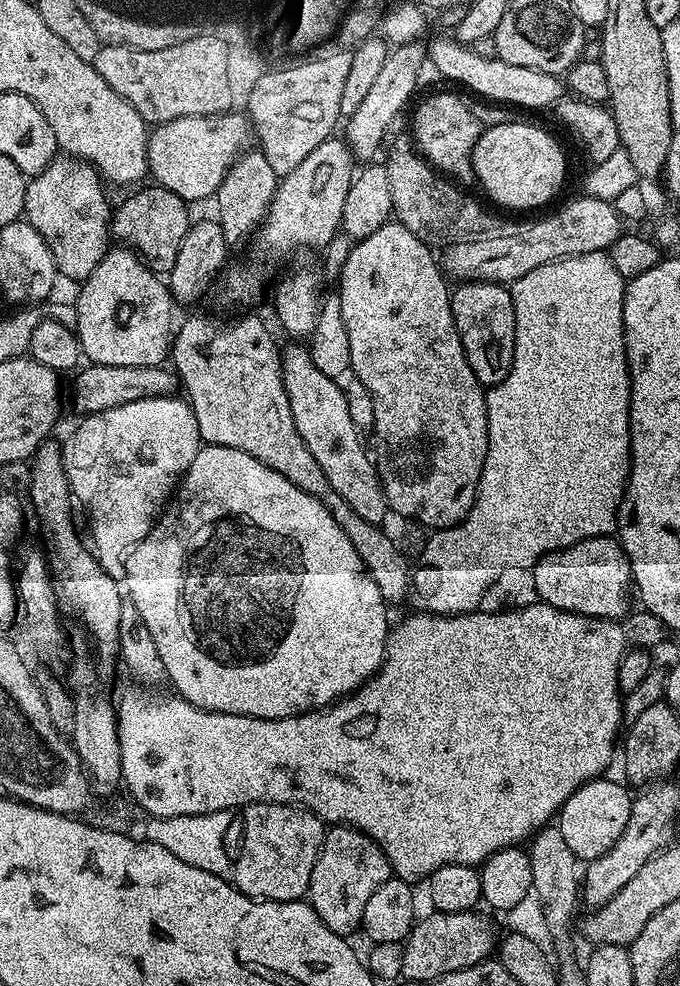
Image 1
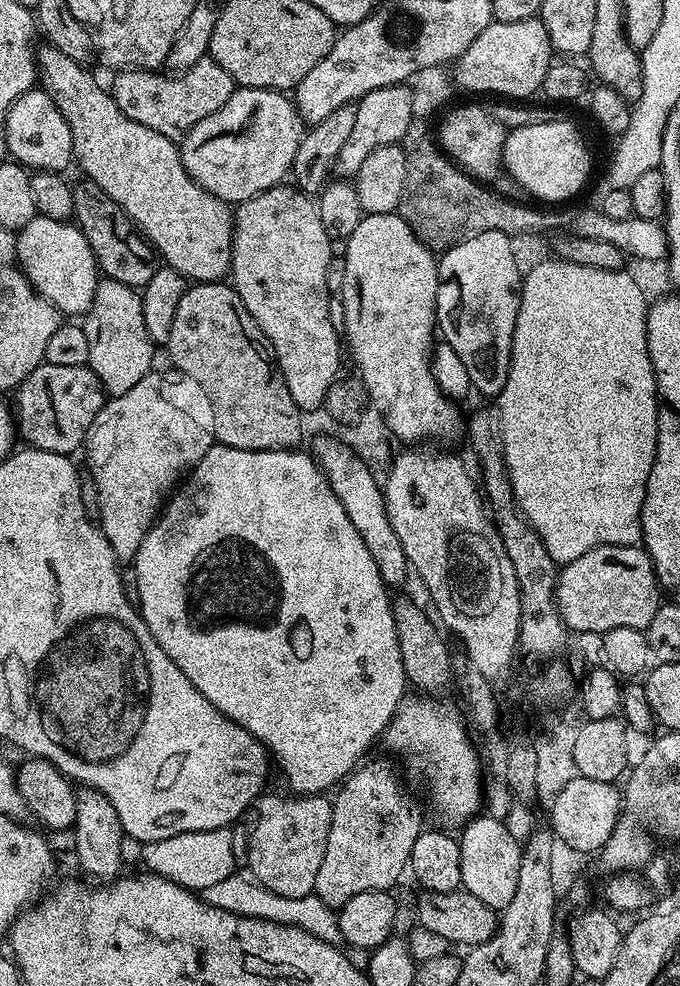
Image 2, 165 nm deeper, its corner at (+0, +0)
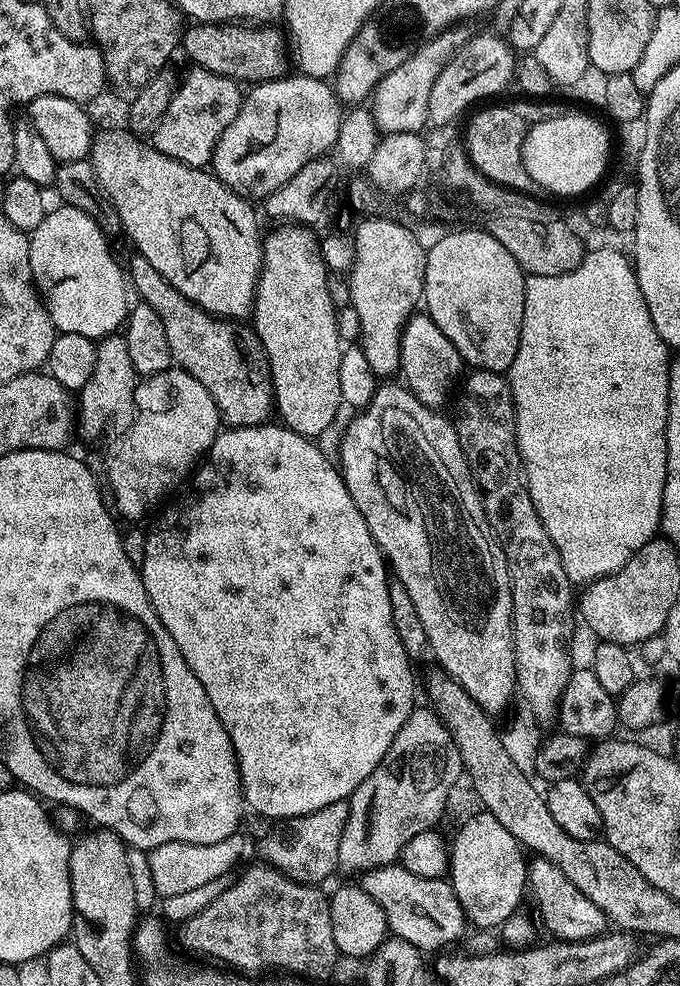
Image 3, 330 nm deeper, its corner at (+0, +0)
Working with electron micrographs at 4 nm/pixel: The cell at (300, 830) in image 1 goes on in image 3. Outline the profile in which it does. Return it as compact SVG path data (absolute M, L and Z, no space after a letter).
M339 800L330 802L330 806L322 806L322 810L314 810L314 814L275 821L272 829L258 840L258 852L264 855L261 856L263 863L299 884L323 885L323 880L330 879L332 871L340 868L338 846L342 846L342 830L347 817L348 800Z

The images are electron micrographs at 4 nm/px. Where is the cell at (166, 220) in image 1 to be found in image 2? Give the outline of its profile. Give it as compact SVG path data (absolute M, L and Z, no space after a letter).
M85 179L83 183L72 189L72 216L94 254L97 269L109 280L143 290L156 273L157 253L114 198L107 196L93 180Z

